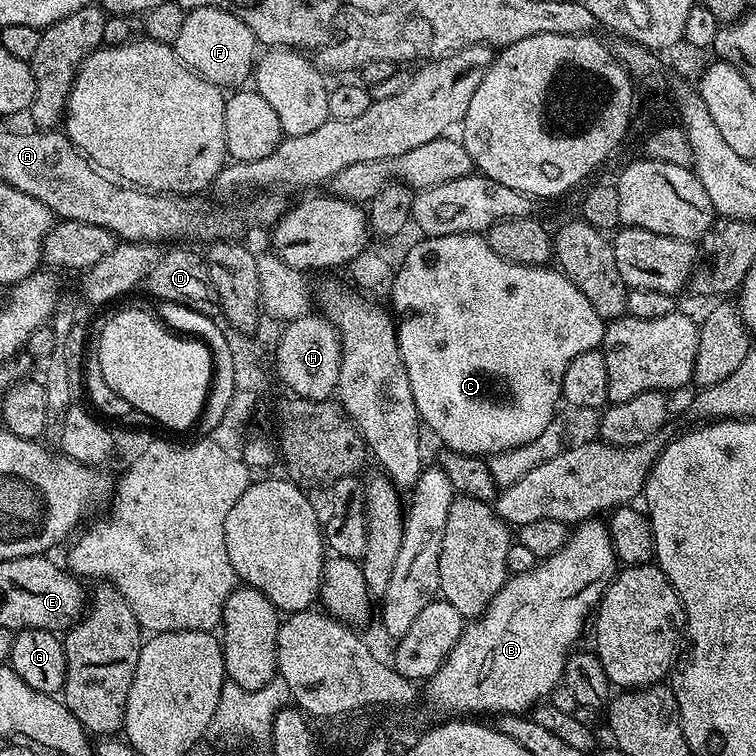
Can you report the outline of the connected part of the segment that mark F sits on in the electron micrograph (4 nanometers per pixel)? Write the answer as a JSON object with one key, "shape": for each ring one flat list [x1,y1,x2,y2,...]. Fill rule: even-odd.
{"shape":[[194,8,185,15,182,30,174,45,176,56,192,72,221,90,232,90,251,77,258,59,258,41,242,22,221,8]]}

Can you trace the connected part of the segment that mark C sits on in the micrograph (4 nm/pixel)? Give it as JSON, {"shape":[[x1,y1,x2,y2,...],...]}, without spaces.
{"shape":[[456,233,449,236,430,236,417,239,413,244,416,245,405,254,404,261,395,269,390,303,396,307,402,362,410,378,414,406,423,427,427,431,429,428,441,440,445,449,481,458,493,456,495,452,502,450,526,446,526,442,534,442,534,438,538,438,538,434,542,434,542,430,546,430,546,426,550,426,557,419,556,407,561,407,562,404,560,391,566,366,570,366,570,362,574,362,578,354,597,351,603,345,606,321,600,317,598,310,594,310,594,306,590,306,586,294,582,294,582,290,578,290,574,282,567,280,563,272,552,266,506,262,506,258,498,258,498,254,490,250,483,235]]}

